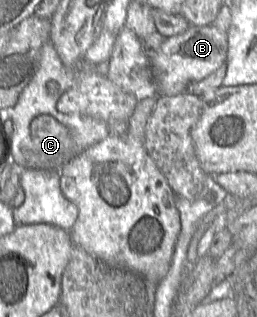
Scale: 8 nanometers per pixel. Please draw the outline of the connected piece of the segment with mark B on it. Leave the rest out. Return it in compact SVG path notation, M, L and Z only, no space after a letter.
M213 24L193 26L182 34L165 38L156 56L150 59L159 96L175 96L187 91L191 82L209 76L227 60L228 31Z

